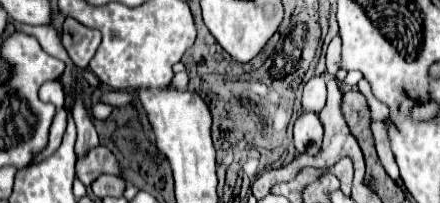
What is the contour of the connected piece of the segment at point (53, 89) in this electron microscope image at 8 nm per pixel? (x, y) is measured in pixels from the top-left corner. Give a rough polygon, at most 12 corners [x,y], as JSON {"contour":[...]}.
{"contour":[[47,81],[39,89],[39,99],[63,107],[63,87]]}

